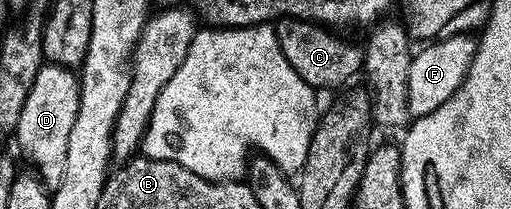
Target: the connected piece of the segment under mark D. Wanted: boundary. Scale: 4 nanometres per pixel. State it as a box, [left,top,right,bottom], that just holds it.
[16,63,79,187]

